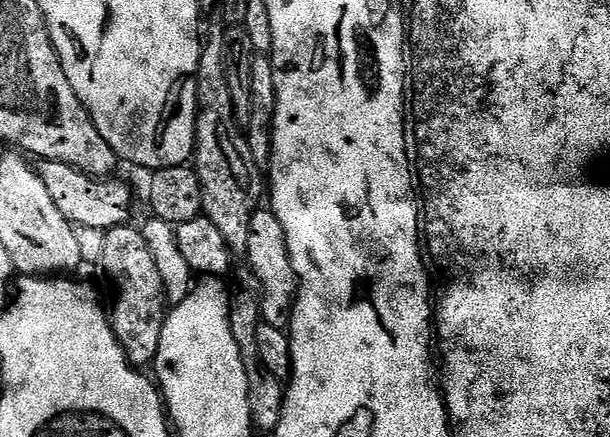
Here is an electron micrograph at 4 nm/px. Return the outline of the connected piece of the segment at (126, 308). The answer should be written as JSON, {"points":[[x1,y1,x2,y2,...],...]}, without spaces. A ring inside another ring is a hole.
{"points":[[121,226,103,233,104,245,100,248,100,264,116,291,110,304,112,334,124,351,129,364,137,370,144,370,155,361,158,342,162,338,162,326,166,315,166,301,162,278,150,258,150,250,139,227]]}

